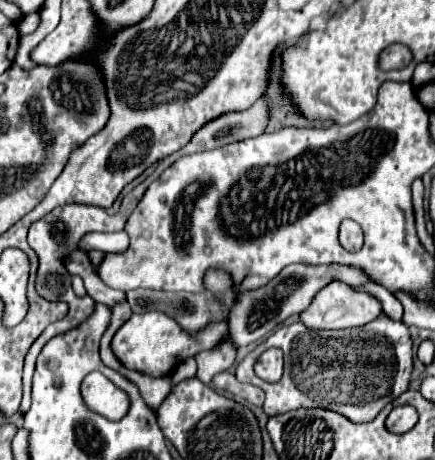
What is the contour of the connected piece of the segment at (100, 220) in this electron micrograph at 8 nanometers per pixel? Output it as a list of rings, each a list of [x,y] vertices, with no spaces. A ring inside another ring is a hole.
[[[131,191],[125,201],[121,203],[121,209],[117,215],[109,217],[105,213],[105,209],[97,209],[97,207],[87,207],[87,205],[65,205],[65,207],[57,207],[53,213],[45,215],[41,221],[33,223],[31,229],[28,231],[28,244],[31,245],[31,249],[37,253],[39,257],[39,269],[37,269],[37,277],[35,277],[35,289],[37,289],[37,295],[41,299],[51,299],[51,301],[67,301],[69,303],[69,313],[65,319],[61,319],[59,323],[52,323],[47,326],[45,331],[35,340],[27,357],[25,357],[25,369],[23,369],[23,401],[21,401],[19,411],[25,415],[29,411],[29,405],[31,405],[31,377],[33,377],[33,371],[35,371],[35,359],[37,355],[41,353],[41,349],[45,344],[59,335],[59,333],[67,333],[71,329],[75,329],[77,325],[81,325],[83,321],[87,321],[93,311],[95,311],[95,301],[88,295],[79,298],[71,289],[71,275],[69,271],[65,269],[63,261],[65,257],[71,253],[71,251],[77,251],[79,249],[79,241],[87,235],[87,233],[93,233],[93,231],[121,231],[129,219],[129,215],[133,213],[133,209],[137,207],[139,199],[141,199],[143,191],[135,193]],[[43,223],[45,223],[45,231],[43,231]],[[57,283],[57,285],[55,285]]]

